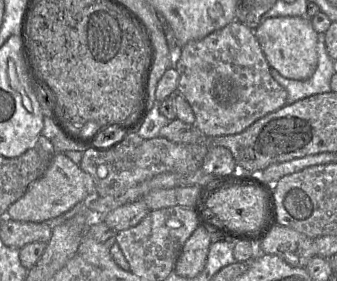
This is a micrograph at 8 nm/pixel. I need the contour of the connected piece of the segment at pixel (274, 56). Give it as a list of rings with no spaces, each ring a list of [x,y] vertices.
[[[268,18],[253,31],[268,64],[283,77],[302,81],[309,79],[313,75],[318,63],[318,33],[314,30],[310,18]]]

